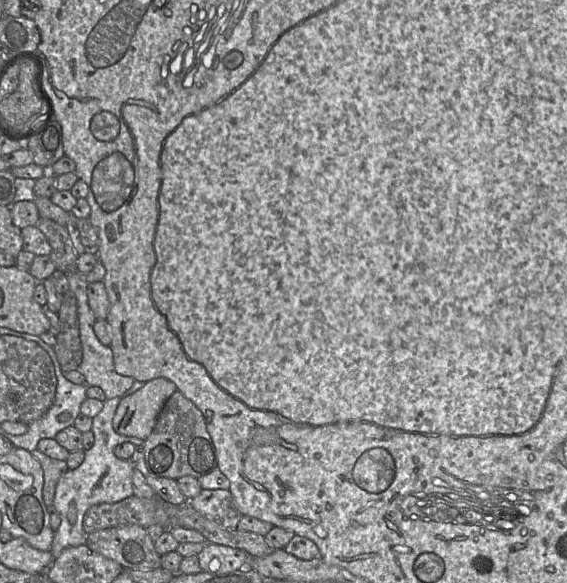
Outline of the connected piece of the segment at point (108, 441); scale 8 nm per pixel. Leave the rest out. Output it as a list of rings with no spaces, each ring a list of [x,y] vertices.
[[[120,397],[104,401],[103,409],[93,417],[93,446],[85,450],[85,457],[81,465],[72,470],[68,469],[57,483],[53,508],[60,513],[62,521],[54,533],[51,547],[53,559],[58,558],[62,551],[68,547],[87,543],[87,534],[83,528],[83,521],[87,510],[91,506],[119,502],[134,495],[132,474],[135,464],[130,459],[123,460],[118,458],[115,455],[115,448],[125,442],[130,442],[135,446],[142,445],[142,440],[121,435],[114,430],[113,418],[120,401]]]

